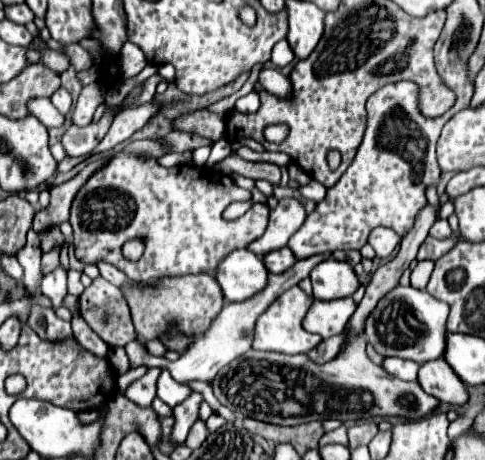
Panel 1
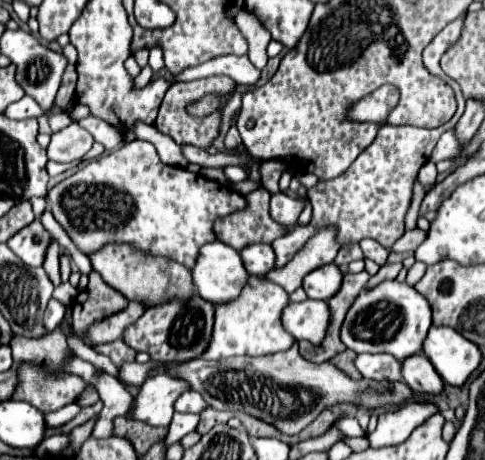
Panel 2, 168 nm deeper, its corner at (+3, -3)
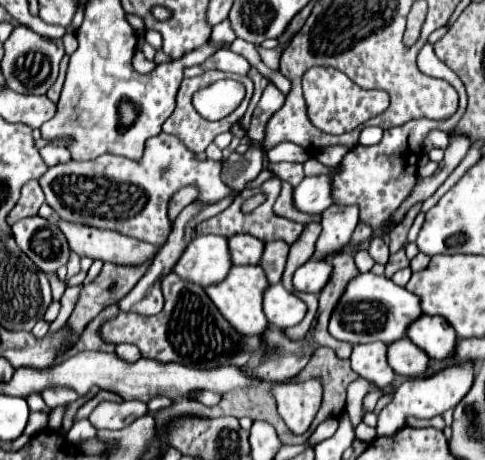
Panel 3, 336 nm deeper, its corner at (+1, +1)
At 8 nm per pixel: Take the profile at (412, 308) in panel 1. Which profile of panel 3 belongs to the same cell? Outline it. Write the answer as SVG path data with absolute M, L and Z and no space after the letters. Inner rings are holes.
M362 273L352 283L348 283L340 303L336 305L330 319L330 333L340 341L352 345L382 341L386 345L396 343L406 337L408 327L422 315L420 297L410 293L406 287L396 285L392 279L378 277L374 273Z

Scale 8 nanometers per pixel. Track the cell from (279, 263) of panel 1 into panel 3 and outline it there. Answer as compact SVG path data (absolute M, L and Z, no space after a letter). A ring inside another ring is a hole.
M236 235L228 245L234 265L258 265L264 253L264 243L252 235Z

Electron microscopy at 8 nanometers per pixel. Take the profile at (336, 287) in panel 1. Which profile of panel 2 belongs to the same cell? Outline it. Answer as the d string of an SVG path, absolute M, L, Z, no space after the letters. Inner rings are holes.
M330 263L326 267L318 267L306 275L302 287L310 299L320 299L328 301L342 285L342 271Z

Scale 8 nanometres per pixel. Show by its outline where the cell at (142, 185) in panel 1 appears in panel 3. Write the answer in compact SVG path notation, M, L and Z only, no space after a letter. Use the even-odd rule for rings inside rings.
M166 133L148 139L144 155L138 161L120 155L100 155L92 161L68 161L54 165L44 177L40 177L46 203L60 215L60 219L96 229L110 229L148 241L156 247L166 245L172 231L172 221L168 217L172 195L188 185L200 189L202 205L238 195L238 191L220 179L220 163L210 159L196 161L192 151Z

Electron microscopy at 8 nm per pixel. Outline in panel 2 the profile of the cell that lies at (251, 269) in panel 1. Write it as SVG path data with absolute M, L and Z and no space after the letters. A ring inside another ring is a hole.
M222 241L202 245L190 273L196 293L214 305L236 299L248 281L240 253Z

